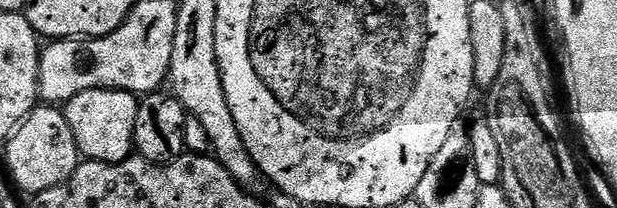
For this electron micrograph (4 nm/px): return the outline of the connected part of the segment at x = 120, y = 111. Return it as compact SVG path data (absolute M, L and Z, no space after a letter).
M85 90L76 96L72 96L70 102L65 103L64 113L68 120L68 128L72 128L72 136L76 136L76 144L78 145L79 155L83 159L91 162L122 162L125 158L131 157L134 150L134 129L136 128L136 112L138 111L139 99L133 94L124 92L123 90Z

